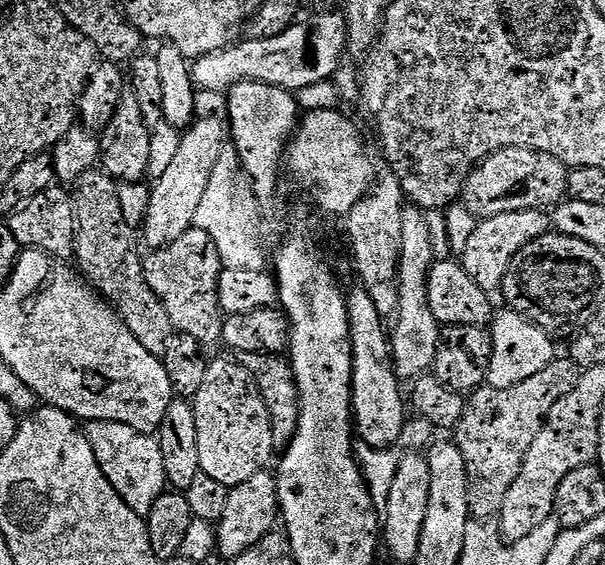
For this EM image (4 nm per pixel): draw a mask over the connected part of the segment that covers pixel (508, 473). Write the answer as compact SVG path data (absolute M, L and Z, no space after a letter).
M556 359L545 371L537 371L537 375L525 379L525 383L480 387L470 394L464 415L453 430L453 441L461 455L465 455L472 518L494 518L502 509L505 495L509 495L509 487L513 487L513 479L517 479L525 455L529 455L529 447L537 439L537 431L541 431L549 411L553 411L553 403L577 387L580 372L574 361Z

